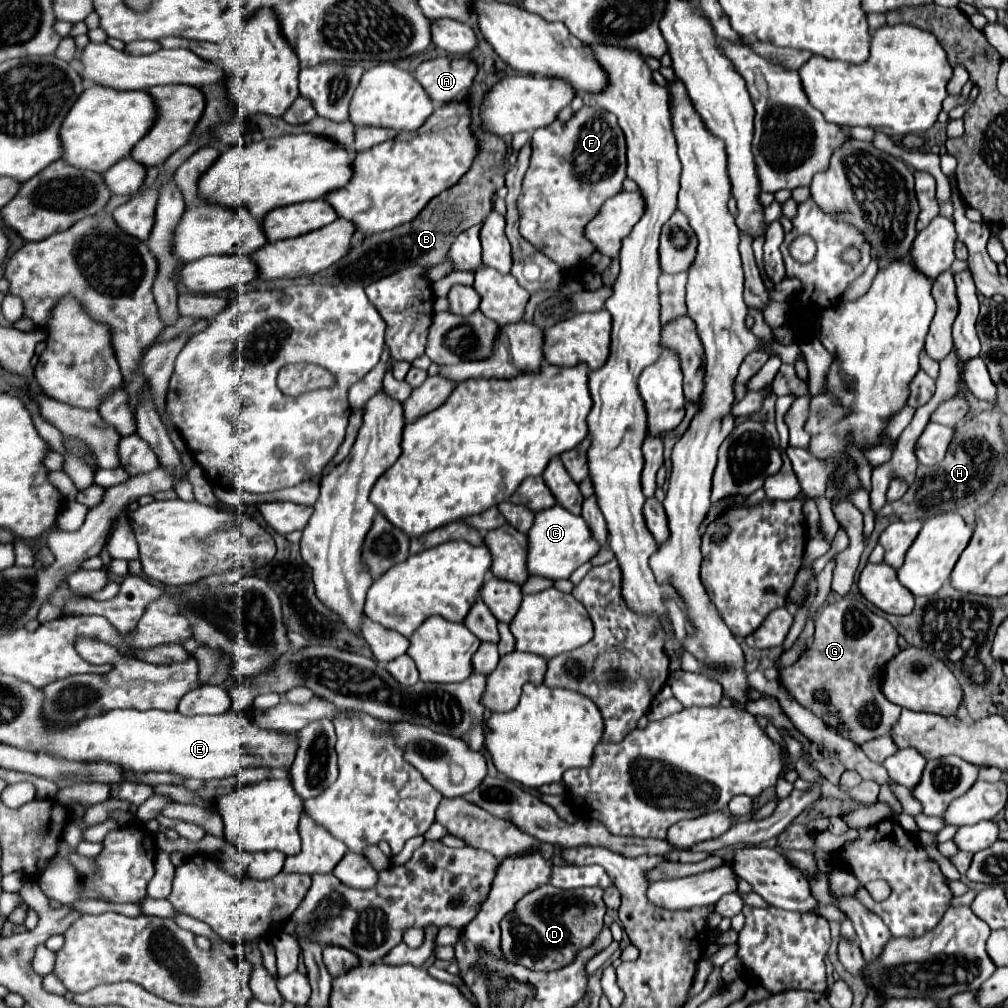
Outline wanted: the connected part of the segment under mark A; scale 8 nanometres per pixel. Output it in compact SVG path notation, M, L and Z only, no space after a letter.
M433 58L417 66L415 78L425 88L435 106L459 102L477 74L477 66L467 58Z

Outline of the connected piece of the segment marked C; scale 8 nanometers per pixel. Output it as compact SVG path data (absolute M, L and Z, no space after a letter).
M561 506L537 512L531 530L527 532L527 572L529 576L545 576L551 580L569 578L575 568L589 562L599 552L597 540L589 534L589 528L581 516L567 512Z

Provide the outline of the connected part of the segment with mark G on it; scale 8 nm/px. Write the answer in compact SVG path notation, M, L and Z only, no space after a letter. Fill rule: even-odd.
M835 600L815 618L815 634L807 648L795 664L777 666L781 686L821 720L827 718L829 706L837 708L839 724L837 728L827 728L855 744L887 736L901 716L901 708L881 694L879 678L885 662L895 656L895 628L885 618L873 614L863 600ZM815 692L825 692L827 700L817 700Z

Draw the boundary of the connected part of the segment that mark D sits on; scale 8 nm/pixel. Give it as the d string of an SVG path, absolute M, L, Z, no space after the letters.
M543 886L529 892L501 922L501 950L511 962L523 964L533 970L557 970L573 960L573 954L599 934L603 928L605 902L603 890L599 886L577 888L573 892L563 892L555 886Z

